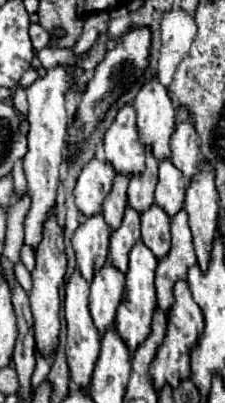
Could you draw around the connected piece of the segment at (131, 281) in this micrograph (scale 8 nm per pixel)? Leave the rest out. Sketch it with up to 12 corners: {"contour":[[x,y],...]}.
{"contour":[[130,250],[118,332],[130,352],[150,334],[158,258]]}

